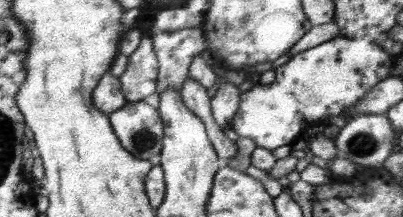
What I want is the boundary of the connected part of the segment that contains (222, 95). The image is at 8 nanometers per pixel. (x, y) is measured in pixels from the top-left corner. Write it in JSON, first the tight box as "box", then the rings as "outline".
{"box":[210,82,241,133],"outline":[[[230,82],[221,83],[215,90],[210,100],[211,110],[215,122],[226,132],[229,133],[229,126],[240,103],[241,92],[237,85]]]}

